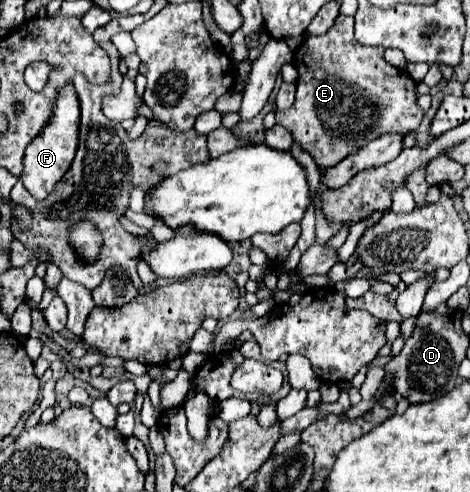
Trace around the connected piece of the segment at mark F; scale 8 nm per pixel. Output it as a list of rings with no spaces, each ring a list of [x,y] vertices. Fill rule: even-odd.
[[[66,83],[64,87],[60,87],[60,91],[56,95],[54,111],[52,111],[46,127],[40,131],[38,137],[34,137],[30,141],[30,145],[26,147],[26,153],[24,153],[24,173],[22,173],[20,181],[36,199],[46,199],[50,195],[50,191],[56,187],[56,183],[60,181],[60,177],[64,175],[64,171],[68,171],[68,167],[76,155],[76,147],[78,147],[78,125],[80,125],[78,95],[74,91],[74,85]]]

